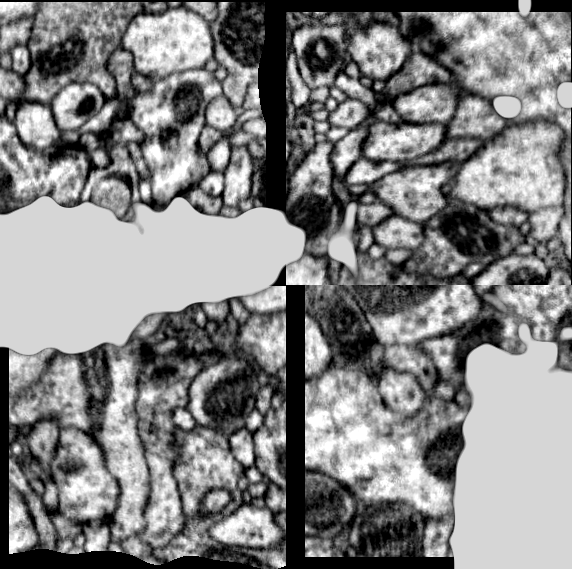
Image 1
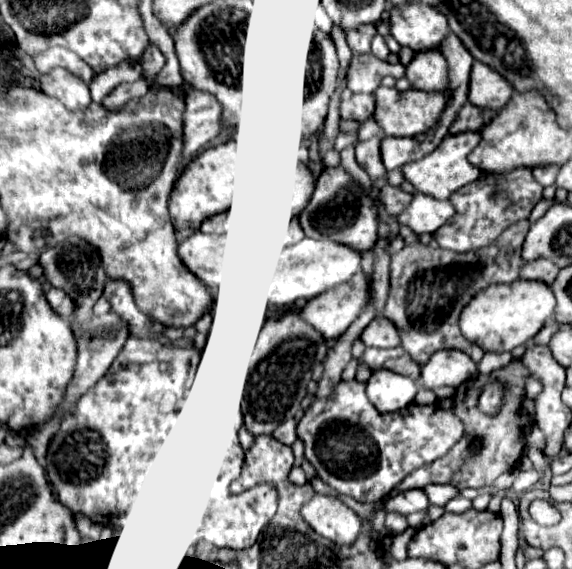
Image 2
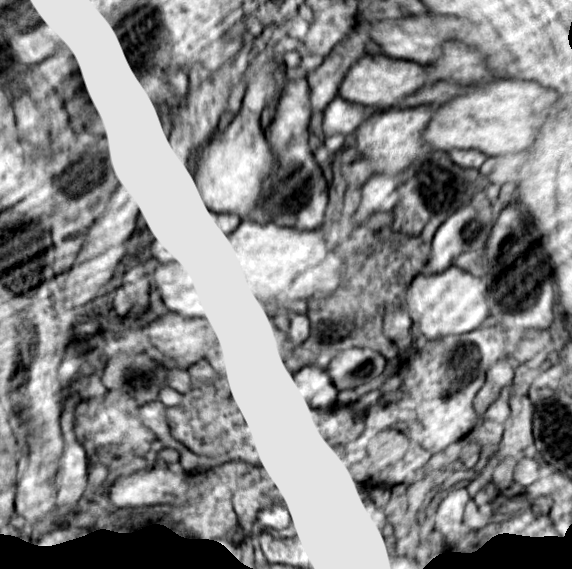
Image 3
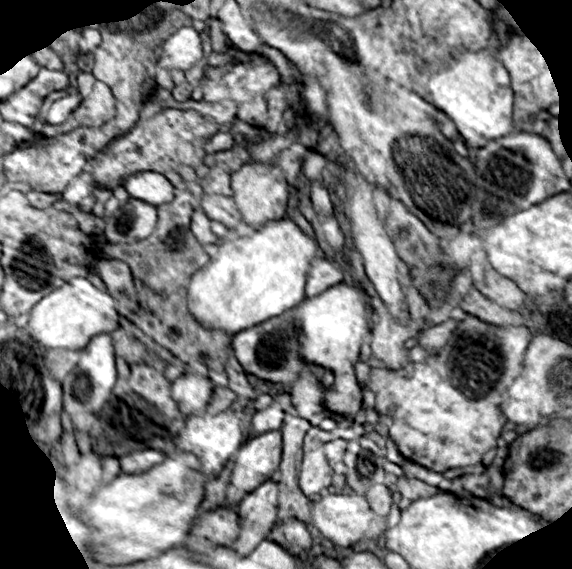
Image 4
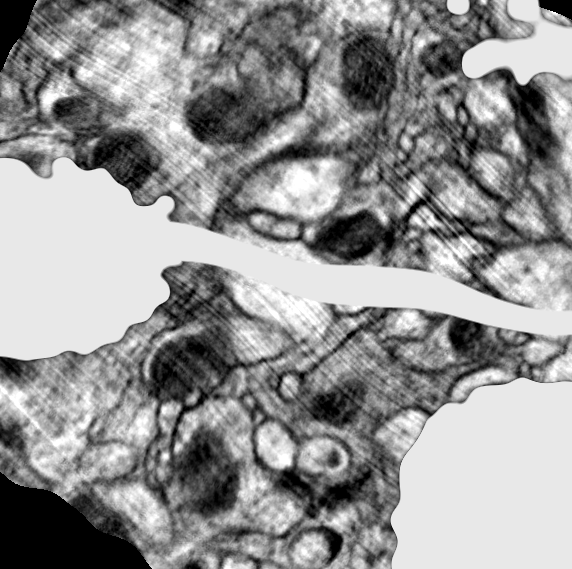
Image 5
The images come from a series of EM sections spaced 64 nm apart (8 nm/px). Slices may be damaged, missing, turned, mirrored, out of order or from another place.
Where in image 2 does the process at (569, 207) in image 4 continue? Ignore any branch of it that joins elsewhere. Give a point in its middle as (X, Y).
(110, 177)

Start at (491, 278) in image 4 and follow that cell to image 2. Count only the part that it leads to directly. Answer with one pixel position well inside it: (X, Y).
(61, 85)

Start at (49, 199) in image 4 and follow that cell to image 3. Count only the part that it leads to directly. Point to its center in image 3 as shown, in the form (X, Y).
(418, 432)

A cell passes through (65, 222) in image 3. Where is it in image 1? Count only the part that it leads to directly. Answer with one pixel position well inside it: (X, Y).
(439, 533)

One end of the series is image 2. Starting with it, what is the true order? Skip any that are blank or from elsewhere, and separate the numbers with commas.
2, 5, 1, 3, 4

